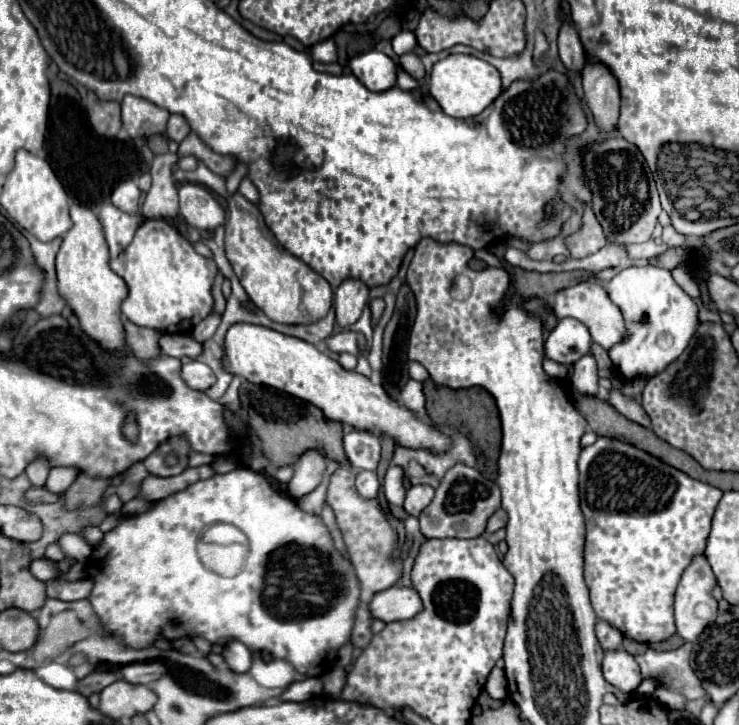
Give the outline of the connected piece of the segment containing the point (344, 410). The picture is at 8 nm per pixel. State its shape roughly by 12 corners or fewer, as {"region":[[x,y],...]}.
{"region":[[234,324],[234,376],[330,420],[444,454],[448,432],[314,344]]}

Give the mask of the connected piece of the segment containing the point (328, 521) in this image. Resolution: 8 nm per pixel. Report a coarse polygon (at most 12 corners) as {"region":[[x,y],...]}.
{"region":[[324,504],[322,520],[330,528],[336,548],[346,556],[340,530],[334,520],[334,512]]}

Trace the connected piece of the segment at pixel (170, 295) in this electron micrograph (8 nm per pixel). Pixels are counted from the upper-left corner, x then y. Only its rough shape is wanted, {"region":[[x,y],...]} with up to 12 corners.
{"region":[[144,220],[110,268],[122,314],[178,334],[214,310],[214,260]]}

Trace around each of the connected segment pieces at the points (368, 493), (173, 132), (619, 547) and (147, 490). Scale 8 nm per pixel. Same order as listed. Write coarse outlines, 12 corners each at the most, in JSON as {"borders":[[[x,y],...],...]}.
{"borders":[[[362,470],[356,476],[356,490],[364,498],[376,498],[376,472]],[[172,114],[168,120],[168,138],[182,142],[190,134],[184,116]],[[598,438],[580,506],[596,616],[676,634],[722,490]],[[212,466],[186,468],[178,476],[148,476],[142,498],[156,502],[190,484],[212,478]]]}

